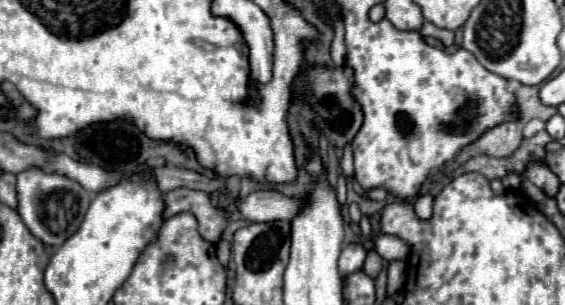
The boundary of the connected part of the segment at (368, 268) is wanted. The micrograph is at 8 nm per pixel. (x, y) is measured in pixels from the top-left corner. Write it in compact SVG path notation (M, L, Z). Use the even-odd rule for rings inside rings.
M368 252L366 262L364 262L364 272L366 272L370 278L376 278L378 272L380 272L380 268L382 268L382 264L384 264L384 260L382 260L376 252Z

